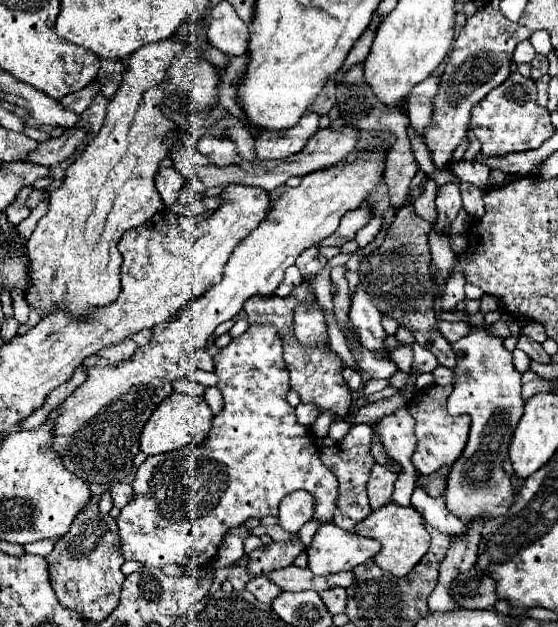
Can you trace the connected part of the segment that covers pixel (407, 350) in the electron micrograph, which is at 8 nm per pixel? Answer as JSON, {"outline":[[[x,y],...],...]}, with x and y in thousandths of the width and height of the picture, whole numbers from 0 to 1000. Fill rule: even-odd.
{"outline":[[[720,550],[717,557],[706,557],[706,560],[699,563],[699,573],[703,573],[720,592],[735,592],[735,589],[738,589],[738,573],[742,573],[738,553],[735,553],[735,550]]]}

